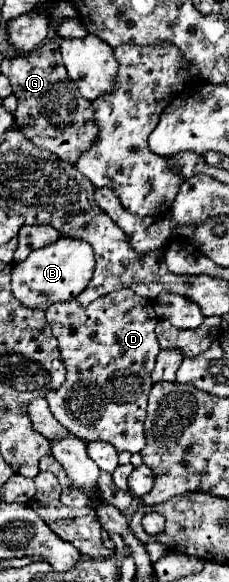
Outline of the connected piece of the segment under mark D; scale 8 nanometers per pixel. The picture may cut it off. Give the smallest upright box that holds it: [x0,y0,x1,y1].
[46,288,160,454]

